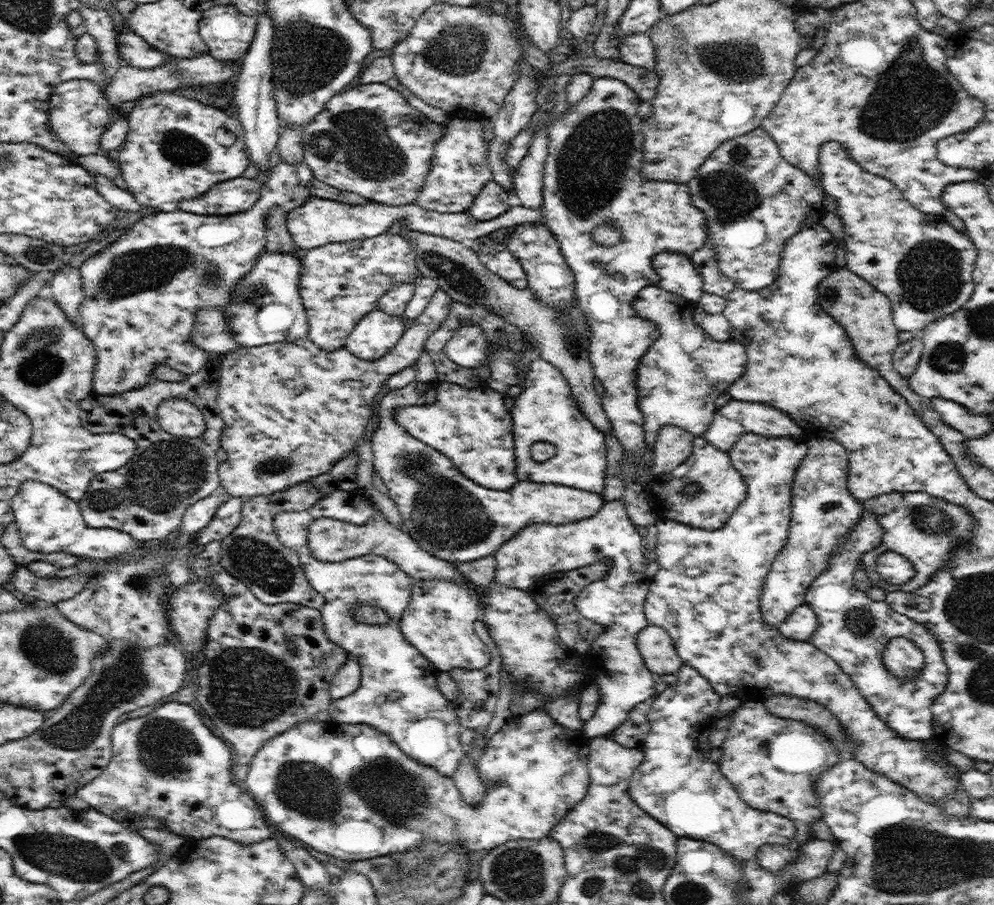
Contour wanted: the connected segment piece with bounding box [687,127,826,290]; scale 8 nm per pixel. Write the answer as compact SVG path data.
M762 127L725 141L710 154L697 176L687 185L692 204L706 214L707 242L714 248L720 272L734 281L735 288L742 290L762 290L776 282L780 254L786 242L800 230L816 226L826 213L822 182L810 179L802 170L782 158L778 145Z

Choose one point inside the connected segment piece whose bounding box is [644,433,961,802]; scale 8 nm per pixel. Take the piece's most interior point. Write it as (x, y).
(707, 593)

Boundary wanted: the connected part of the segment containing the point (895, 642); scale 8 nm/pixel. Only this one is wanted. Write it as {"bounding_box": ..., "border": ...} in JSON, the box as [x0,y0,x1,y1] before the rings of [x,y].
{"bounding_box":[883,637,925,681],"border":[[[894,637],[885,647],[883,662],[890,673],[906,681],[918,677],[925,665],[925,657],[914,642],[906,637]]]}

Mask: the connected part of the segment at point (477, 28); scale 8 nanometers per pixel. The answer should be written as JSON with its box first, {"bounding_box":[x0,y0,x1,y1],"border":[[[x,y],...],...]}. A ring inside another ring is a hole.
{"bounding_box":[391,5,522,119],"border":[[[477,5],[430,6],[415,22],[410,34],[392,49],[391,58],[396,78],[424,103],[446,112],[449,119],[490,119],[501,109],[520,75],[522,48],[516,40],[513,26],[507,15],[488,14],[486,8]]]}

